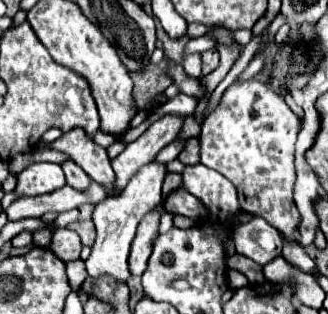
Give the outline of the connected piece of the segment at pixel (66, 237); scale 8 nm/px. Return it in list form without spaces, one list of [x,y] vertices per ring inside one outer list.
[[[59,228],[59,230],[55,230],[49,248],[53,250],[53,254],[57,254],[59,260],[71,262],[71,260],[80,258],[81,240],[75,232],[71,232],[67,228]]]

